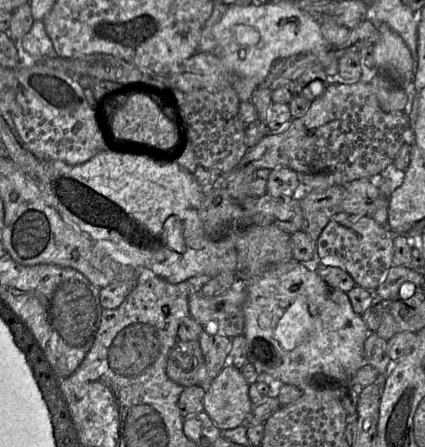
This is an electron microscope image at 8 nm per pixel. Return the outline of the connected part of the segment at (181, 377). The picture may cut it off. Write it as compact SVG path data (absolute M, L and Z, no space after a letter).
M178 340L169 352L166 373L184 388L200 385L205 378L205 360L199 340Z

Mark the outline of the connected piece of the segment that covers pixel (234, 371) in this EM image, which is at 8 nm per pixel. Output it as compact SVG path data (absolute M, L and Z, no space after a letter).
M228 363L206 389L204 412L224 431L246 424L252 409L249 384L240 369Z

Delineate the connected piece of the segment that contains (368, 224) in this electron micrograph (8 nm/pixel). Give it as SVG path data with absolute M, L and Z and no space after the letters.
M338 212L316 241L316 257L319 261L325 257L335 257L342 262L343 270L350 274L356 285L373 293L393 265L393 236L387 226L379 225L370 216Z

